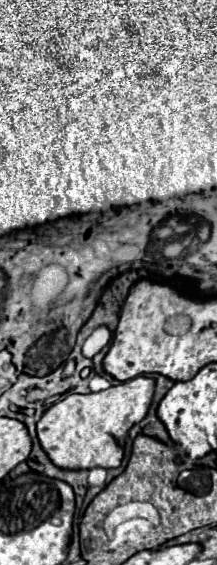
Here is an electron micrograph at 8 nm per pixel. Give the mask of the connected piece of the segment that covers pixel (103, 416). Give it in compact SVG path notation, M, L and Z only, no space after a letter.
M138 375L130 381L108 387L106 391L88 395L66 395L54 403L36 423L38 439L54 465L62 469L94 469L118 467L124 457L124 443L130 427L148 413L154 395L154 379Z

